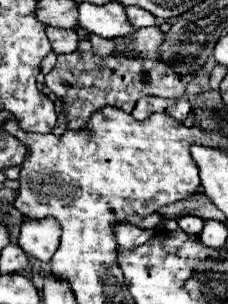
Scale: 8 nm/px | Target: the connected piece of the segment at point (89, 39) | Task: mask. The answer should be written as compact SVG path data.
M160 26L140 28L130 36L120 36L120 38L110 38L110 40L98 38L96 34L92 34L84 28L76 28L76 32L80 38L78 50L70 52L70 54L60 54L54 70L46 74L46 86L56 94L58 100L62 100L62 106L66 108L66 116L68 116L68 128L72 128L72 130L86 126L90 114L108 104L118 106L124 112L132 112L136 100L142 96L148 96L148 94L162 96L162 98L182 98L186 92L186 86L196 78L196 72L178 74L178 72L174 72L176 66L172 66L172 62L160 60L160 46L164 44L164 38L166 38L166 32Z

